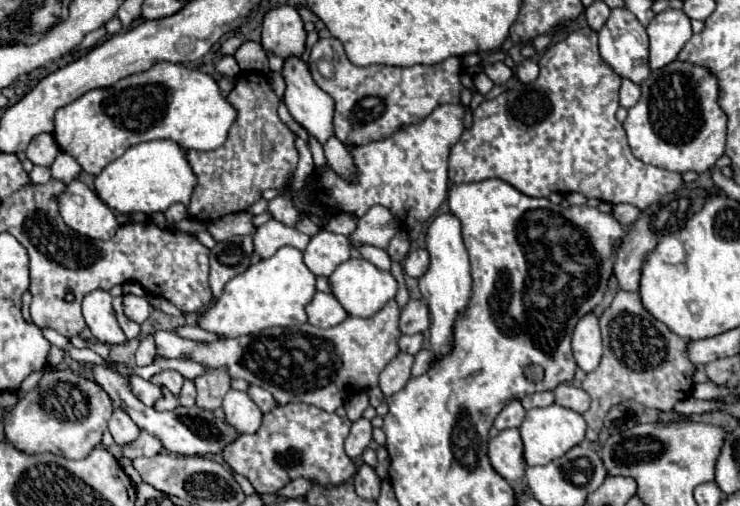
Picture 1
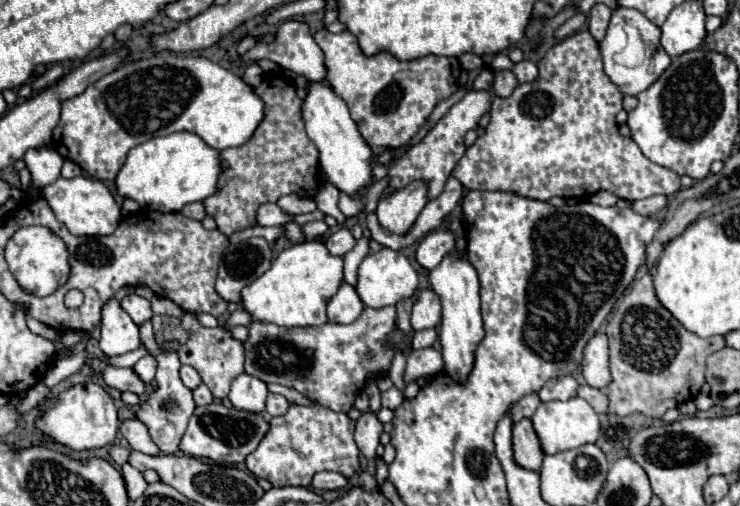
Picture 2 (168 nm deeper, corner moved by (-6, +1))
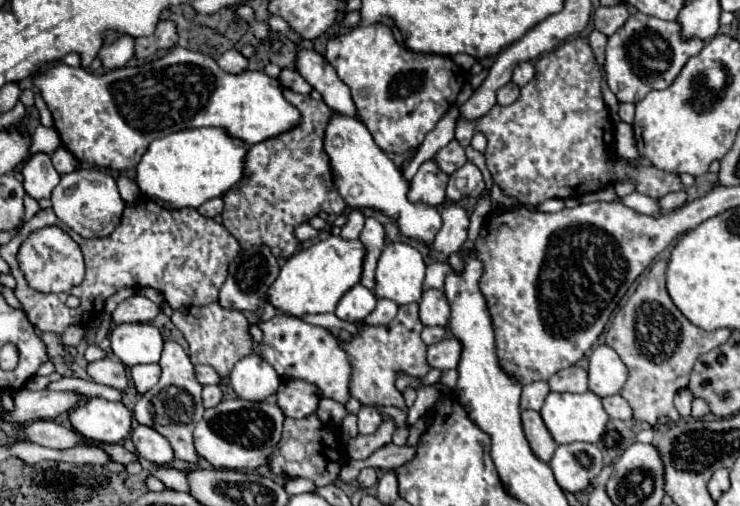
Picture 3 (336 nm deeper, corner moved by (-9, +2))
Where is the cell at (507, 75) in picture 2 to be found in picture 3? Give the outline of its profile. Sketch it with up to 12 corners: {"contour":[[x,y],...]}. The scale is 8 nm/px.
{"contour":[[512,81],[496,93],[500,105],[518,99],[520,87]]}

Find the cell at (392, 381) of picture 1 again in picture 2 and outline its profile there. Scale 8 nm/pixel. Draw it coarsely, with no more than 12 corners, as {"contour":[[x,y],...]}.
{"contour":[[435,348],[413,350],[407,356],[405,382],[437,376],[445,370]]}

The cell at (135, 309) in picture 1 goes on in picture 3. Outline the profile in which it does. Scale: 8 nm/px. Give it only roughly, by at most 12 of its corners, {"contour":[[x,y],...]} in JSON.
{"contour":[[132,295],[112,313],[114,323],[150,323],[160,313],[144,295]]}

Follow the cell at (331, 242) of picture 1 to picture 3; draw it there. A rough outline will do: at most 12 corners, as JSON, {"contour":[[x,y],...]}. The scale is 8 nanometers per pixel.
{"contour":[[352,209],[340,231],[346,241],[358,239],[364,227],[364,213]]}

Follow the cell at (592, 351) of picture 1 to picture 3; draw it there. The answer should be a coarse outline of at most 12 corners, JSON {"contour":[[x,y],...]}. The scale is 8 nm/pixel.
{"contour":[[608,345],[588,355],[588,389],[616,395],[626,365]]}

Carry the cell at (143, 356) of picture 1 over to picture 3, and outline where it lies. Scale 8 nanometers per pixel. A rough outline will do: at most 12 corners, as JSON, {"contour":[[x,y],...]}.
{"contour":[[134,365],[130,369],[138,393],[146,393],[160,379],[160,365]]}

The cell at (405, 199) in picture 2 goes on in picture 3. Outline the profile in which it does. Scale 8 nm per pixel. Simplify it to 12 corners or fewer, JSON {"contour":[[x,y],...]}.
{"contour":[[434,161],[422,163],[408,199],[444,203],[448,175]]}

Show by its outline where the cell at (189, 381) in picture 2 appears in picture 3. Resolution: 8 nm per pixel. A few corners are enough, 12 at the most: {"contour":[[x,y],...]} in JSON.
{"contour":[[196,365],[200,385],[218,385],[218,373],[208,365]]}

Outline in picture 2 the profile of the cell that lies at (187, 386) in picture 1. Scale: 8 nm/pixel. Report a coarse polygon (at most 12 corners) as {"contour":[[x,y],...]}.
{"contour":[[205,384],[193,390],[197,406],[213,402],[213,394]]}

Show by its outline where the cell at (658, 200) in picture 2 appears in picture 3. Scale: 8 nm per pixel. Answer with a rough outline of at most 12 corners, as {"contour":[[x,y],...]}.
{"contour":[[686,191],[664,195],[662,211],[674,211],[686,203]]}

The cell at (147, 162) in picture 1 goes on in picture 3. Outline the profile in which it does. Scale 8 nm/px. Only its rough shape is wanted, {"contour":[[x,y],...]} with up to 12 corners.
{"contour":[[184,129],[136,165],[142,195],[200,207],[242,177],[246,147],[224,129]]}

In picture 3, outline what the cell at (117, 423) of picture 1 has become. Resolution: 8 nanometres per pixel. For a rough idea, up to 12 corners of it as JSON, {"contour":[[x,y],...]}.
{"contour":[[146,425],[132,429],[136,453],[156,465],[174,459],[166,437]]}

